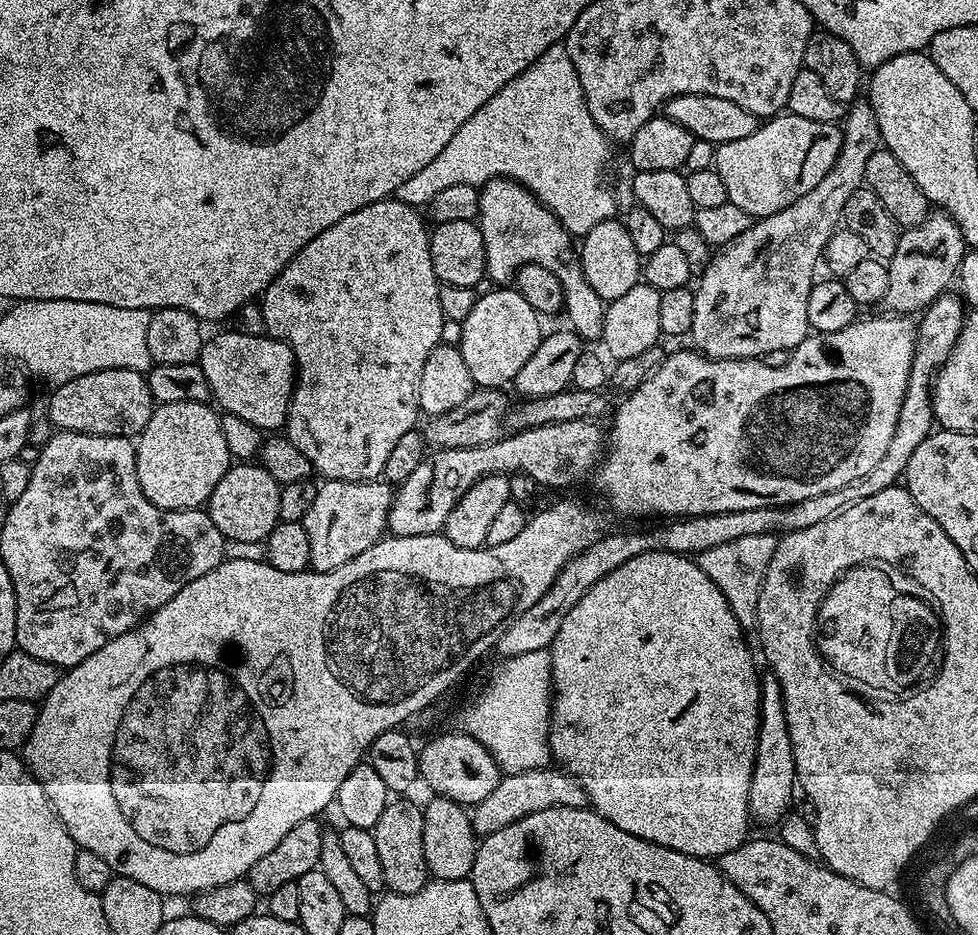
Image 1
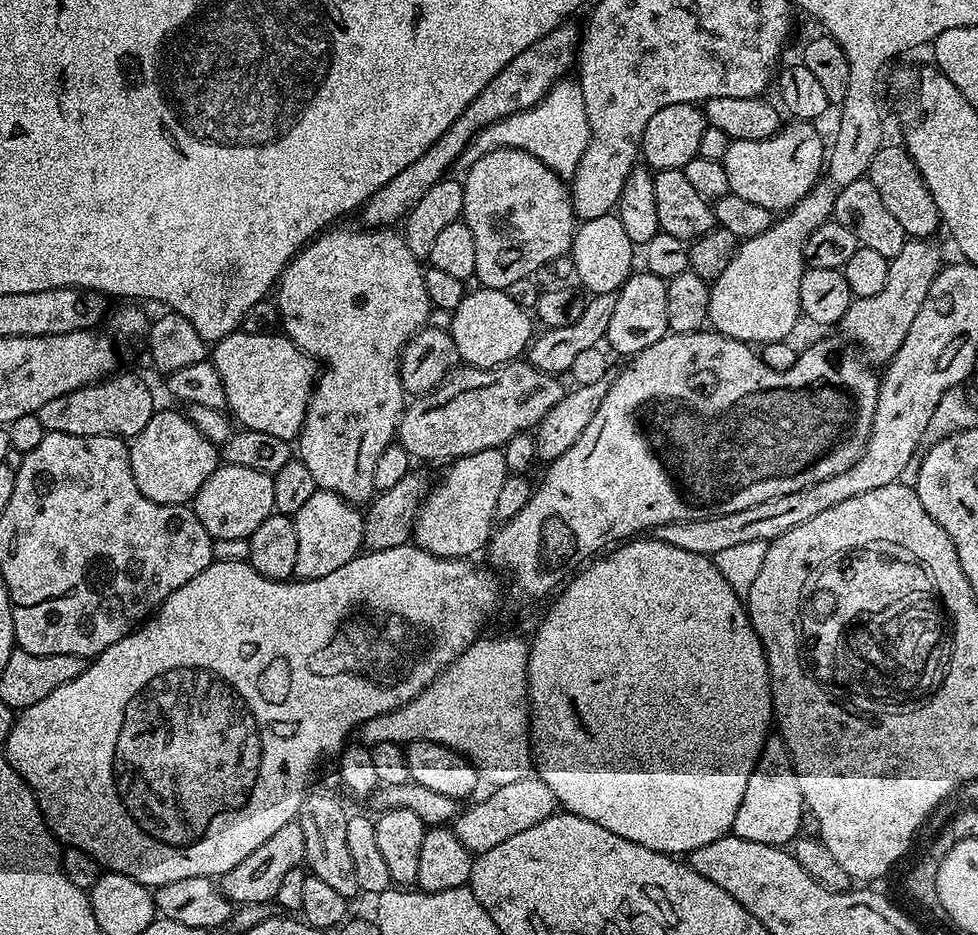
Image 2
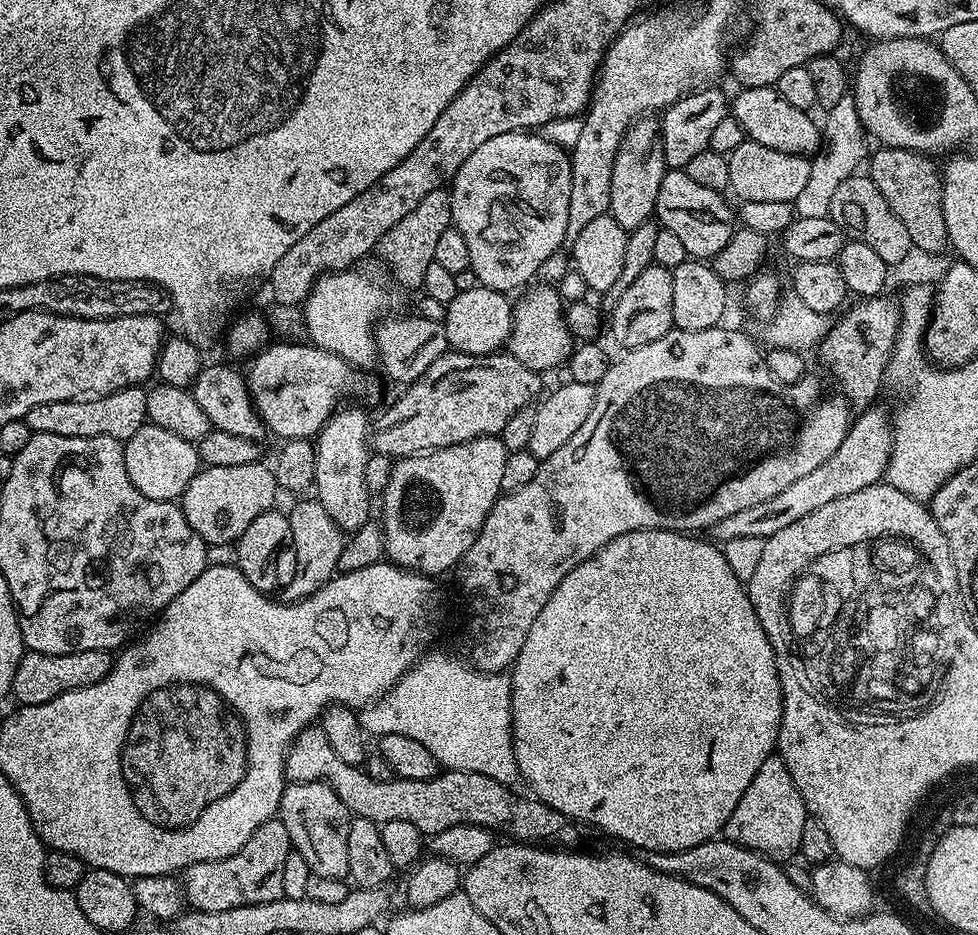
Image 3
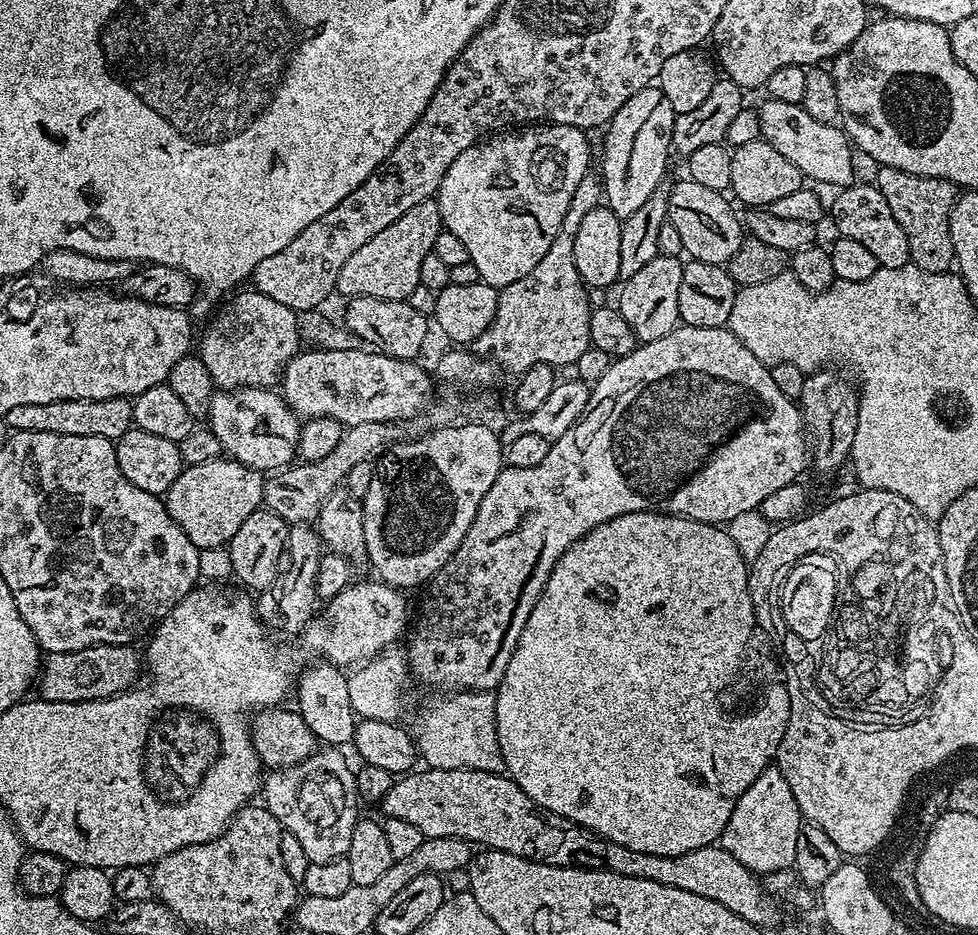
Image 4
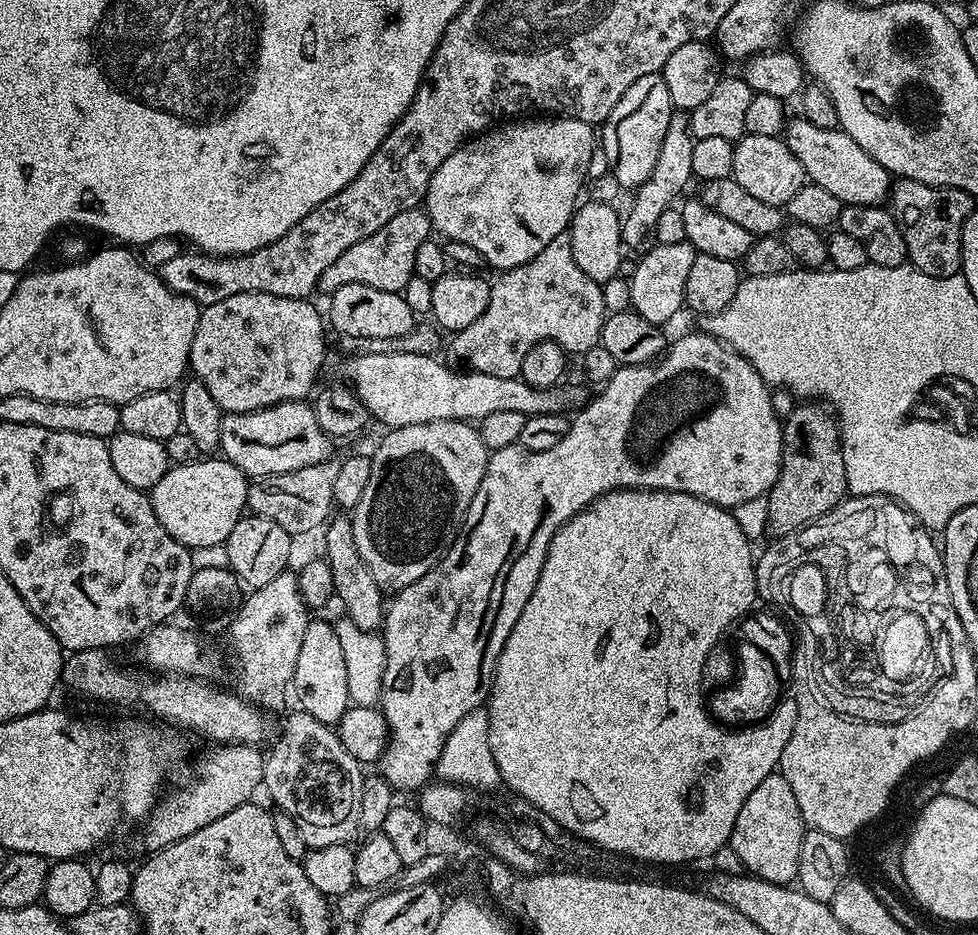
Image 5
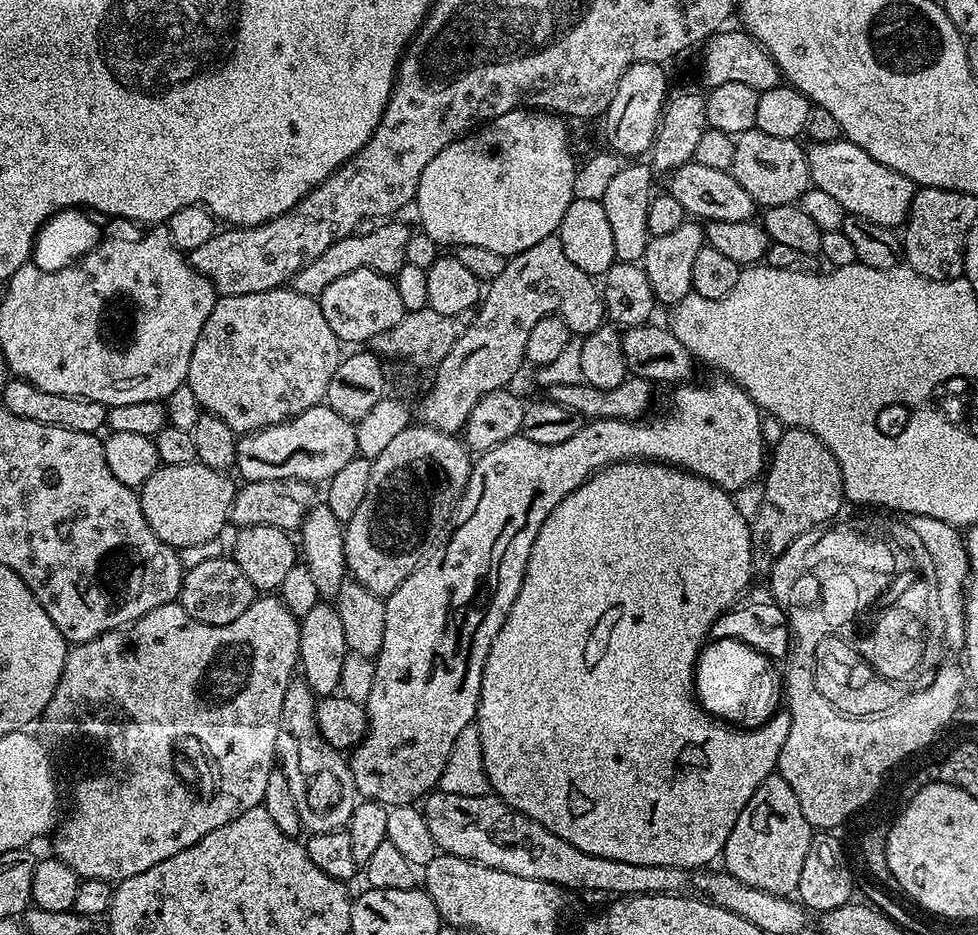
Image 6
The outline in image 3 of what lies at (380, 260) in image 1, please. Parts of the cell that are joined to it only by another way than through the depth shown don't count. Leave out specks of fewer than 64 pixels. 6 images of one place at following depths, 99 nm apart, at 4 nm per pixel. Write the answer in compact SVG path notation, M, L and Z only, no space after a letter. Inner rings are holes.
M351 266L320 277L304 301L302 311L311 343L338 354L341 360L347 360L357 370L368 370L378 360L374 329L387 313L384 311L388 308L388 288L384 285L385 273L379 267L362 267ZM341 406L332 413L332 416L315 437L316 446L316 483L314 485L315 499L334 518L334 522L346 534L357 532L359 528L364 528L366 522L373 519L374 500L366 490L366 462L370 455L370 416L360 408L347 408Z

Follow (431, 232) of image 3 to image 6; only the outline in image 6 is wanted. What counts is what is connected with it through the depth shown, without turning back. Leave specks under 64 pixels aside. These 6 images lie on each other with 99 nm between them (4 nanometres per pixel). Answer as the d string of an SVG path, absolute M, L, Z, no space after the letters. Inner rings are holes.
M396 222L377 223L370 233L358 232L326 246L326 250L322 250L322 254L318 254L318 258L314 258L314 262L310 262L305 268L296 271L290 281L290 287L298 294L319 298L322 290L326 290L326 286L330 286L330 282L343 278L353 270L369 268L384 276L395 277L406 263L406 242L410 242L413 229L407 228L404 224L392 223Z

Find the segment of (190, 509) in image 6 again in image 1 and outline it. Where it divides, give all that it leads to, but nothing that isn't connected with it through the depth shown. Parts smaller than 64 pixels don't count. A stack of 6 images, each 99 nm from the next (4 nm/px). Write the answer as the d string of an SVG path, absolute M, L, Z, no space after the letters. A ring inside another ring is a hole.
M236 462L214 486L206 505L208 517L218 526L225 540L263 542L281 521L278 502L282 485L256 462Z

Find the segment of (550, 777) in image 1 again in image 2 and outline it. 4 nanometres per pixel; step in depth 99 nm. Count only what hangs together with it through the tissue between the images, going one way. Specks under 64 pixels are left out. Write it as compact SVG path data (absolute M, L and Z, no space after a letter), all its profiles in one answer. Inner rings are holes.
M529 774L518 782L510 782L510 786L492 788L485 800L477 804L469 803L468 809L461 811L454 821L454 831L458 842L466 846L466 850L479 854L486 850L494 850L506 838L514 838L514 834L522 834L522 830L530 830L530 826L538 826L547 816L557 811L554 790L540 780L539 775Z

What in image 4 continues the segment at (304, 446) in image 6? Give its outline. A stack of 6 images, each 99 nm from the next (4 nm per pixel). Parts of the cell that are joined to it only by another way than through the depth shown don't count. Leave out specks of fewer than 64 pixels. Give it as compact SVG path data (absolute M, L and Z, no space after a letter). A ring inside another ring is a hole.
M237 388L213 391L207 427L218 438L221 449L231 459L261 474L283 470L297 459L301 417L297 416L283 395L272 388Z

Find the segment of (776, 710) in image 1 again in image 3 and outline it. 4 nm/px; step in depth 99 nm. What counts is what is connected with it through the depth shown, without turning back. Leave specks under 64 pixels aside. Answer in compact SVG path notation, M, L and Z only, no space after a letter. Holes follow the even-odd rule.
M773 754L758 766L758 774L754 774L750 786L746 786L746 794L742 794L738 806L734 806L734 814L730 814L723 835L751 852L785 862L799 853L802 826L806 826L809 818L802 794L798 794L798 786L794 786L794 778L790 778L790 770L786 770L786 762L778 754Z

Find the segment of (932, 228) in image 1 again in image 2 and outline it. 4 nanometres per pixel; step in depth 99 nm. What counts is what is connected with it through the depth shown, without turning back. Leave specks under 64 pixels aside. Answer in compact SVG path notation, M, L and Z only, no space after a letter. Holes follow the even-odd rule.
M905 239L900 253L888 261L886 286L882 286L878 294L870 294L870 298L855 297L844 317L840 319L838 328L839 331L844 331L843 339L863 349L869 365L887 365L898 350L898 346L902 346L902 338L906 338L906 330L910 330L910 325L918 315L918 306L926 302L930 282L934 282L942 267L940 252L932 243L931 239Z

